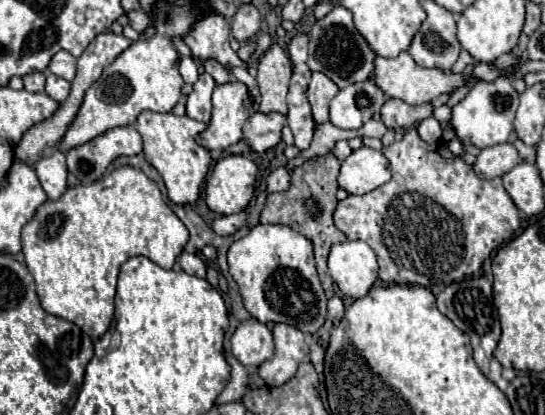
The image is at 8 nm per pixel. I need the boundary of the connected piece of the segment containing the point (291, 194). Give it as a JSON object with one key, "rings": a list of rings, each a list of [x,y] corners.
{"rings":[[[333,152],[315,156],[307,160],[303,166],[291,170],[291,180],[289,188],[285,192],[277,194],[267,194],[263,212],[261,212],[261,224],[283,224],[295,228],[299,234],[309,238],[313,242],[315,250],[315,262],[317,262],[317,272],[319,280],[325,288],[327,298],[333,296],[333,280],[327,272],[327,254],[329,248],[337,242],[345,242],[347,236],[333,224],[333,212],[337,208],[337,176],[339,176],[339,160],[335,158]]]}

